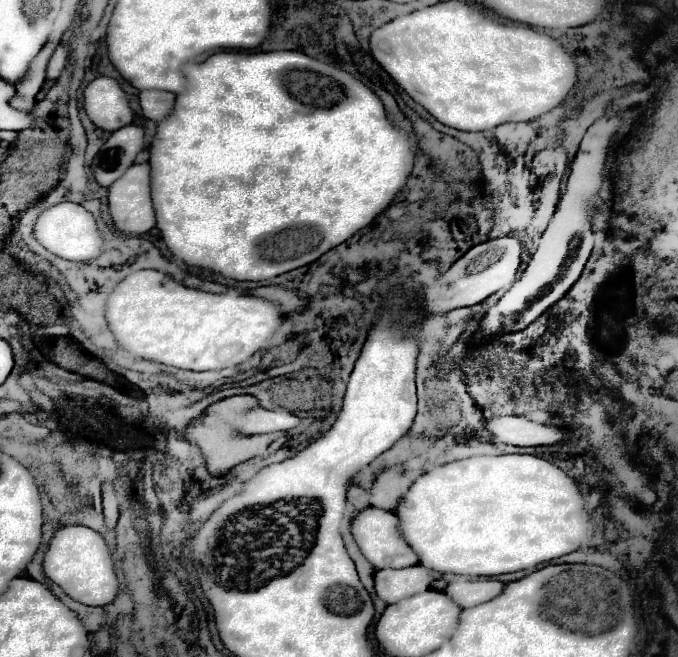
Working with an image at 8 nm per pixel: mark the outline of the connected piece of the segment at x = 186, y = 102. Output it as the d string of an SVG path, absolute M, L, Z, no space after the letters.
M218 52L208 56L202 64L186 64L182 74L188 80L188 86L182 94L176 96L174 110L156 124L156 136L150 144L150 188L152 188L152 204L156 212L156 228L160 230L162 240L174 258L184 260L186 264L200 266L222 274L232 280L270 280L294 268L312 264L322 254L332 250L334 246L346 242L360 228L368 226L380 212L384 212L394 196L404 188L410 172L414 152L410 148L408 136L394 128L386 116L384 104L378 96L364 86L360 80L350 76L348 72L324 64L316 58L310 58L302 52Z

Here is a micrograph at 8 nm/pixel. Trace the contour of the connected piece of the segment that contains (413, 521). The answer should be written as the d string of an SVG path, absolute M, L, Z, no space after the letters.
M520 454L476 456L476 458L466 458L466 460L456 460L456 462L450 462L450 464L436 466L434 470L430 470L430 472L422 474L420 478L414 480L414 484L408 488L408 492L398 502L396 516L400 520L398 530L400 530L402 538L406 540L406 544L418 554L418 558L420 558L418 564L420 566L430 568L434 572L452 572L452 574L462 574L462 576L498 576L498 574L518 572L518 570L532 572L538 564L550 562L554 558L570 554L570 552L578 550L580 546L588 544L590 538L592 538L592 532L594 532L592 516L586 512L584 498L580 494L580 488L574 484L574 480L570 480L570 476L564 470L560 470L558 466L550 464L544 458L538 458L538 456L520 456Z

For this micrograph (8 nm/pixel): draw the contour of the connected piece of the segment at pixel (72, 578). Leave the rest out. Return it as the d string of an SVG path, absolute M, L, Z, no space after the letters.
M62 526L54 532L42 560L44 574L58 584L72 600L86 606L104 606L112 602L120 590L112 566L112 554L104 538L86 526Z

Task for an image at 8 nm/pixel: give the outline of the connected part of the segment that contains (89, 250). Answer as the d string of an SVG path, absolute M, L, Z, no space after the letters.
M60 202L56 206L46 208L34 222L32 234L48 252L52 252L64 260L96 258L102 252L102 244L104 244L98 228L96 228L94 216L88 210L84 210L80 204L74 204L74 202Z

